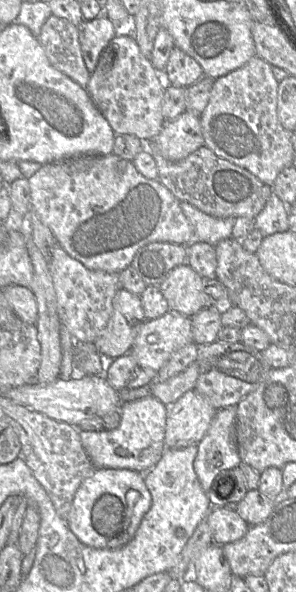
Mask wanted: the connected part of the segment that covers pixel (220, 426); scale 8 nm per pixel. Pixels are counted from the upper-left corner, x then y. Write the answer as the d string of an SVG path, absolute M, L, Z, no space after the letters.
M236 406L218 409L204 437L198 443L194 471L205 492L223 470L238 467L241 459L235 439Z

